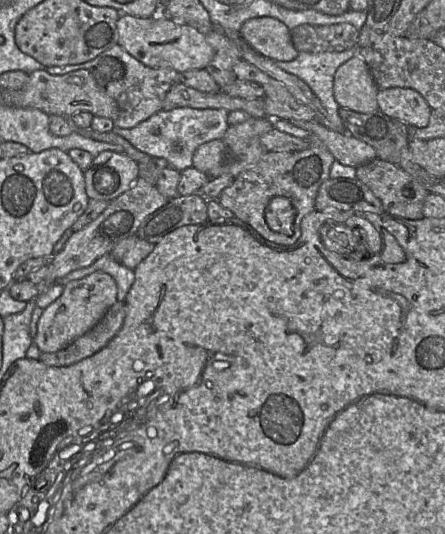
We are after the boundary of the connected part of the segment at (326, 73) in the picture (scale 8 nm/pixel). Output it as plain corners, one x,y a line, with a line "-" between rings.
359,46
341,52
299,52
292,61
276,61
276,65
282,70
293,74
303,80
320,100
325,108
329,120
329,129
334,131
345,131
343,121
339,116
340,106
336,102
333,93
334,75
340,65
358,54

